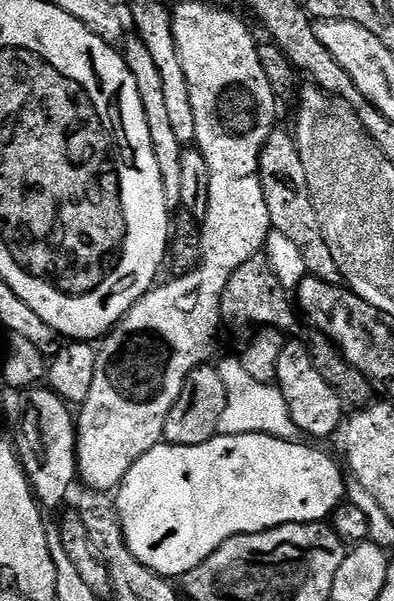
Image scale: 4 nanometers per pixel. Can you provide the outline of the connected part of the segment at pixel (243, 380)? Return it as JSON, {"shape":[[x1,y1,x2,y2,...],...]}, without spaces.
{"shape":[[236,355,219,362,218,368,222,387,226,387,226,411,222,411,222,419,218,419,218,434,233,437,243,433,265,433,268,437,281,437,284,441,297,440,296,424,294,419,290,419,286,399,275,384,258,383,258,379,243,369]]}

